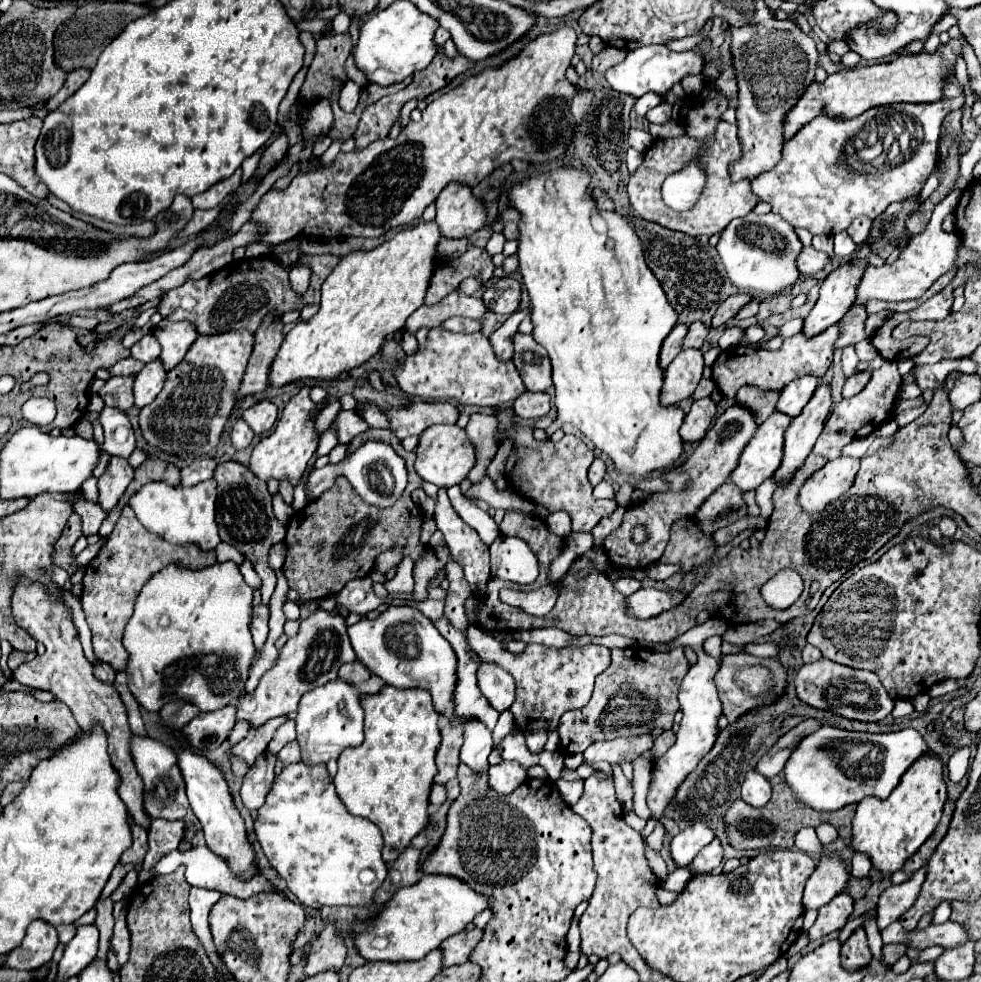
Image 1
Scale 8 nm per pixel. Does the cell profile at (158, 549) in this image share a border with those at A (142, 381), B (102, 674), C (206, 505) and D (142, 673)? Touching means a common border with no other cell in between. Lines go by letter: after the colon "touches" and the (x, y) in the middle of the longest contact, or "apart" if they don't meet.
A: apart
B: touches (109, 665)
C: touches (164, 537)
D: touches (139, 592)

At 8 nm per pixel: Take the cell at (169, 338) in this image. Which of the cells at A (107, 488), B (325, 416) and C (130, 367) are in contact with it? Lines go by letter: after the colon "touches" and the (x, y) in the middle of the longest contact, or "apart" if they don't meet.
A: apart
B: apart
C: apart

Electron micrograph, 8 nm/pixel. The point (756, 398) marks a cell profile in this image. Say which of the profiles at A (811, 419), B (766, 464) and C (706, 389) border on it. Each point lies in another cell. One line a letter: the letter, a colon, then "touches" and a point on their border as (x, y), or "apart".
A: apart
B: touches (767, 418)
C: apart

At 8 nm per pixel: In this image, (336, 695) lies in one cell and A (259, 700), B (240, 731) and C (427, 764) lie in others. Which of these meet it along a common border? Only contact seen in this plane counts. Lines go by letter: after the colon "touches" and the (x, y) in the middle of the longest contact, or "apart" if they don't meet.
A: touches (312, 689)
B: apart
C: touches (362, 721)

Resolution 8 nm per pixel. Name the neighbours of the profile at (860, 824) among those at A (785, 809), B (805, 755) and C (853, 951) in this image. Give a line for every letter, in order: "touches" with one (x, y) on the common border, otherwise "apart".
A: touches (851, 824)
B: touches (897, 784)
C: apart

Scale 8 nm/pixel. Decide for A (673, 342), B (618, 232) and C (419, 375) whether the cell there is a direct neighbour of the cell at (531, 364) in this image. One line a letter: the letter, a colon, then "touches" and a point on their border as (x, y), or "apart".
A: apart
B: touches (547, 355)
C: touches (519, 374)

